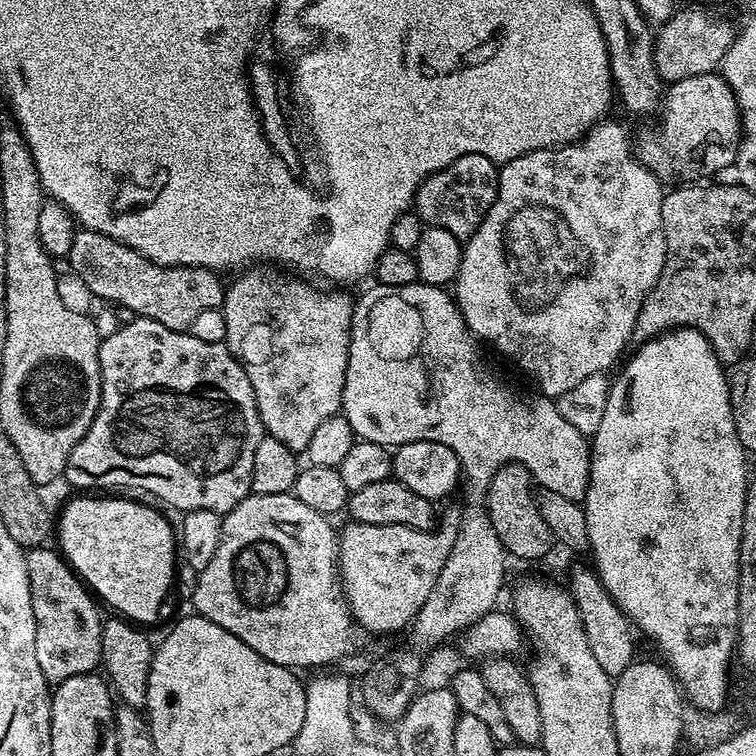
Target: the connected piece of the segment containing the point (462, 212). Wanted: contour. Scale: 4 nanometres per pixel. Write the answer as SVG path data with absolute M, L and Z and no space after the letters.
M466 154L450 166L430 174L416 191L414 211L427 226L442 226L454 238L467 242L482 226L482 218L494 206L498 186L498 166L482 154Z

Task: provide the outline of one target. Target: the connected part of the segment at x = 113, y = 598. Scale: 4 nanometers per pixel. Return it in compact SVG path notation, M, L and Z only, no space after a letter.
M80 494L77 500L72 500L64 508L64 513L61 514L60 520L58 516L58 532L60 528L60 544L59 547L62 549L62 555L65 560L68 561L69 565L74 569L77 576L80 577L81 581L101 601L105 600L112 608L117 608L119 615L121 617L127 618L129 621L135 622L140 626L148 626L144 624L155 625L158 621L158 606L161 605L162 600L166 598L170 589L174 584L174 559L172 560L172 555L177 555L178 548L174 543L174 528L168 525L168 520L164 516L159 516L152 508L147 508L144 504L135 504L132 500L103 500L103 495L100 494Z

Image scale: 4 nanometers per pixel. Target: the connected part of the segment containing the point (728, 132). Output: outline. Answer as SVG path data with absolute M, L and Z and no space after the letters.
M719 71L706 74L694 74L690 78L671 81L662 96L662 103L658 109L660 121L644 128L634 136L634 155L655 174L661 181L696 182L699 176L712 178L715 172L723 168L731 169L736 162L736 155L740 149L740 107L730 86L724 81Z

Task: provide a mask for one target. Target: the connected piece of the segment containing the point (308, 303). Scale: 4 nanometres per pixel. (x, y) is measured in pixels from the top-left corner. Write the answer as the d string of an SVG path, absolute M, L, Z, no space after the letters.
M252 266L241 271L240 276L231 285L227 285L222 313L224 312L224 336L232 355L240 361L246 370L246 378L250 378L250 386L254 386L254 398L258 406L258 414L261 422L264 423L264 431L269 436L278 438L278 442L286 442L290 450L297 454L303 453L308 447L310 438L314 434L314 429L320 423L326 422L326 418L337 415L341 411L342 390L346 386L346 362L348 361L348 351L350 350L350 334L352 333L352 309L354 307L353 297L348 297L344 290L332 290L336 292L323 292L320 288L315 288L312 284L307 284L307 279L296 278L288 284L288 280L275 267L272 266Z

